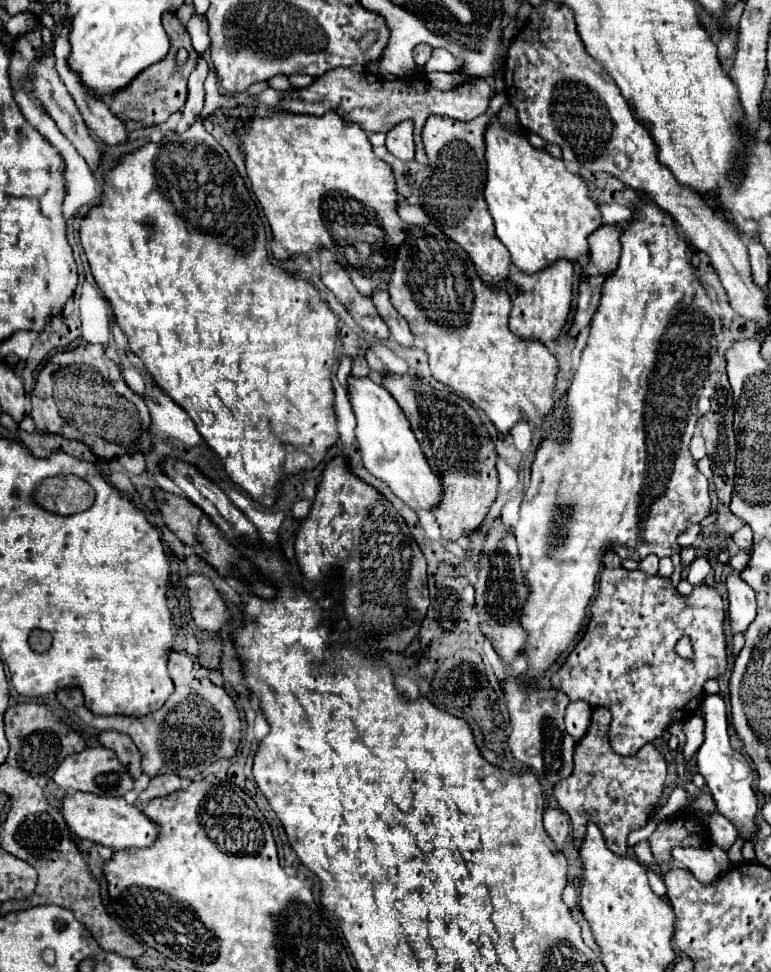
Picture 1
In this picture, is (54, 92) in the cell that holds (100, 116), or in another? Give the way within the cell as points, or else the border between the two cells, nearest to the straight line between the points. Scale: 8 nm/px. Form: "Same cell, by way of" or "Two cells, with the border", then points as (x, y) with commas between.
Two cells, with the border (51, 51), (55, 56), (56, 70), (62, 82), (72, 95), (86, 126), (91, 130), (93, 137), (97, 137), (97, 141), (100, 142)

